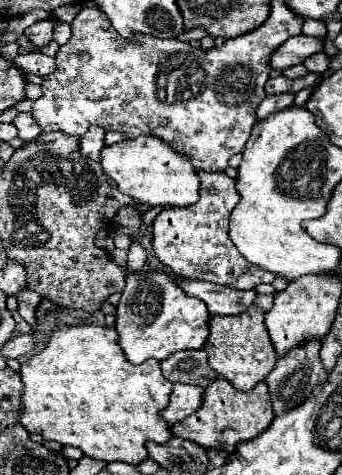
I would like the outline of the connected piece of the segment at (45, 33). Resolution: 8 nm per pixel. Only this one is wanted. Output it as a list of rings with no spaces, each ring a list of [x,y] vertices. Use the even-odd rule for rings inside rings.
[[[42,20],[42,22],[36,22],[36,24],[28,26],[24,30],[24,36],[36,48],[42,48],[42,46],[48,46],[52,42],[52,30],[54,30],[54,22],[52,20]]]

